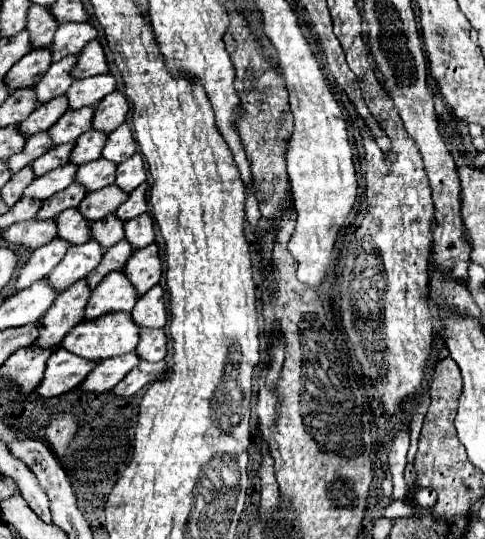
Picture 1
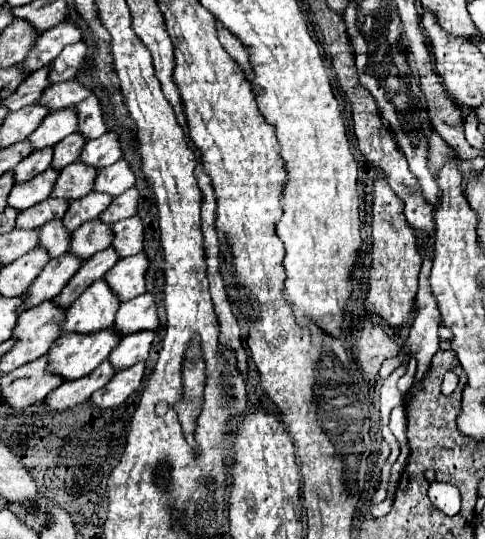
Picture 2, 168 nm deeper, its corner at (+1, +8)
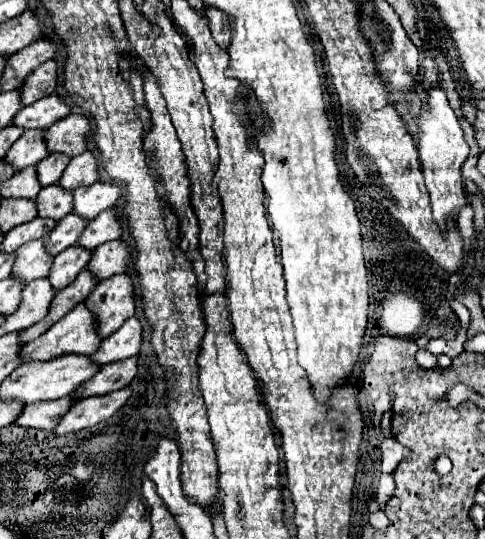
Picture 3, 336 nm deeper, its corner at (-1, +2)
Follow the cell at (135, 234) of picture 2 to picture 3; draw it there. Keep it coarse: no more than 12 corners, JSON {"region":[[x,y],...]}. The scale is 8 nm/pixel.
{"region":[[116,239],[96,247],[88,269],[100,279],[128,271],[132,247]]}

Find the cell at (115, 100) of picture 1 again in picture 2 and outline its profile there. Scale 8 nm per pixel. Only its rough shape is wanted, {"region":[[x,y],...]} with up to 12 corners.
{"region":[[94,95],[74,105],[76,131],[84,139],[106,133],[104,113]]}

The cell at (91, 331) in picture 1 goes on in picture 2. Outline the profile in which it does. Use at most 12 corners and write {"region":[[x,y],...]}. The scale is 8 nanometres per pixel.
{"region":[[62,333],[48,373],[74,381],[92,373],[120,337]]}

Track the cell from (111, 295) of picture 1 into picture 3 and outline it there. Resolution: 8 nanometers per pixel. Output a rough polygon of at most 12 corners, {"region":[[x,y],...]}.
{"region":[[78,303],[22,347],[24,361],[94,355],[96,319]]}

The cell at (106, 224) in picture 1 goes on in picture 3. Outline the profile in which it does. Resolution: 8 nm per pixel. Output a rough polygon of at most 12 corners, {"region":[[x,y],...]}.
{"region":[[72,245],[56,255],[52,287],[66,287],[88,265],[92,251]]}

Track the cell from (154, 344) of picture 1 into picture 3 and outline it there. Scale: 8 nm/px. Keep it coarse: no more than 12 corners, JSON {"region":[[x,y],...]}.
{"region":[[138,357],[106,363],[72,397],[106,395],[138,373]]}

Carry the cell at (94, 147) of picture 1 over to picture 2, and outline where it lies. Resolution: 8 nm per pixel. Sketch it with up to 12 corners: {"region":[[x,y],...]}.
{"region":[[76,133],[52,147],[50,167],[60,171],[78,161],[84,141]]}

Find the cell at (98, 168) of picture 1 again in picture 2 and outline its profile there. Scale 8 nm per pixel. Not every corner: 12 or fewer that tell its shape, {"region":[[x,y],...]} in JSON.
{"region":[[82,161],[64,167],[50,197],[80,199],[90,193],[96,169]]}

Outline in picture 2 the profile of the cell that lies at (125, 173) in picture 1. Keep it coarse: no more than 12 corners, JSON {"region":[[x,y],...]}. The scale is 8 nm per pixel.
{"region":[[120,159],[98,171],[92,189],[118,197],[134,187],[134,173]]}

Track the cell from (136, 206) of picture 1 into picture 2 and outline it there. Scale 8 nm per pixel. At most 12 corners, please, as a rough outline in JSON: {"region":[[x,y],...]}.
{"region":[[134,187],[114,197],[98,215],[106,225],[134,217],[140,193]]}

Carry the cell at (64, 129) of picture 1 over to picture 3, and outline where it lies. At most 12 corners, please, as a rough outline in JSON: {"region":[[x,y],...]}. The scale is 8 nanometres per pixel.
{"region":[[28,129],[4,157],[16,171],[48,157],[46,129]]}

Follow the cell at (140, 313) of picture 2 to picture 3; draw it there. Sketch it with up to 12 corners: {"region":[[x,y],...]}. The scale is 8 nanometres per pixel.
{"region":[[130,317],[92,355],[100,365],[138,353],[142,323]]}

